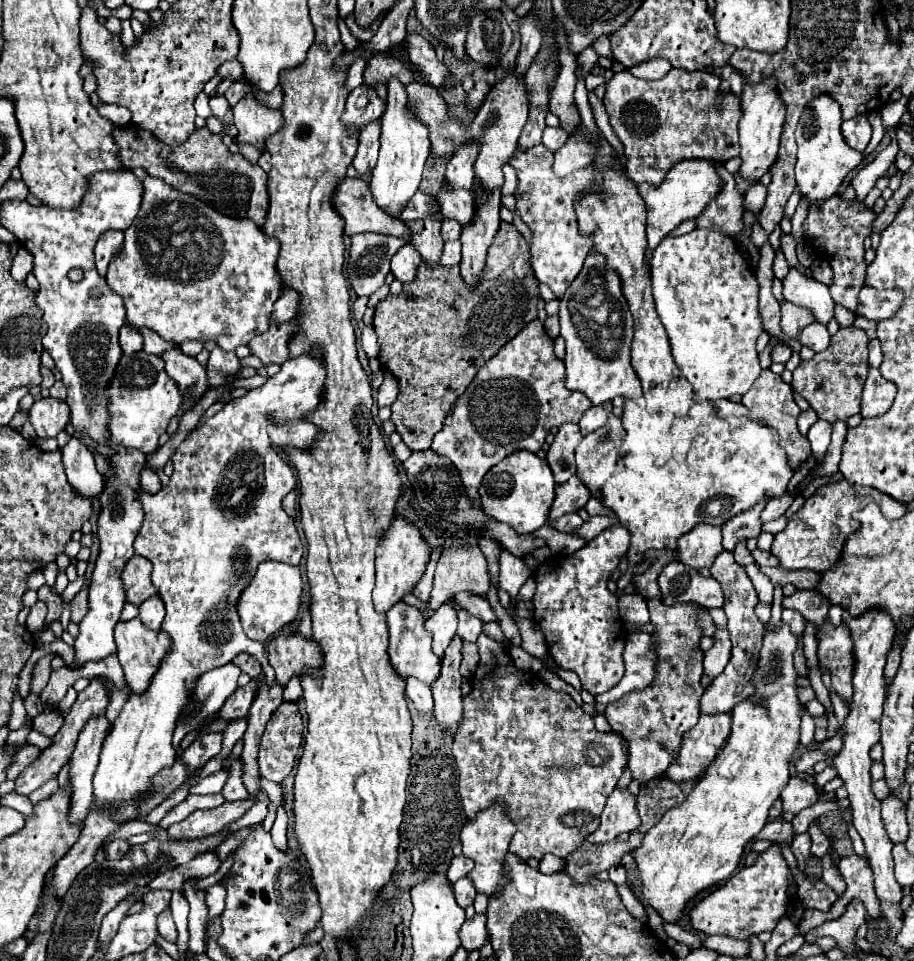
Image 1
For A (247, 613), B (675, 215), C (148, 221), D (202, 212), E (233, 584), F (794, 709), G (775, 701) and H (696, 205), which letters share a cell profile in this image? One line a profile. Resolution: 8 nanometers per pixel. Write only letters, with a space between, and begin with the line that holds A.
A
B H
C D
E
F G

